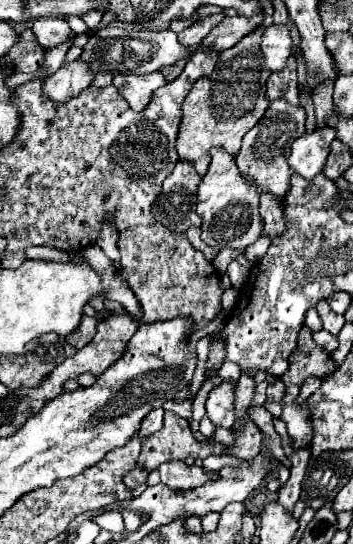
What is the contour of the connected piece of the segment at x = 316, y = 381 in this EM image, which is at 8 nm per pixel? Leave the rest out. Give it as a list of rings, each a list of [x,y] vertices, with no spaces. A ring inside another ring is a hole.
[[[310,376],[308,380],[304,380],[304,384],[302,384],[302,388],[300,388],[300,394],[298,394],[298,398],[296,398],[296,404],[304,404],[306,398],[308,398],[310,394],[314,394],[314,392],[322,386],[322,380],[326,380],[326,376],[324,376],[324,378],[320,378],[320,376]]]

